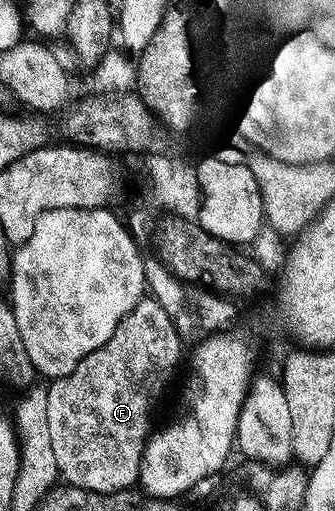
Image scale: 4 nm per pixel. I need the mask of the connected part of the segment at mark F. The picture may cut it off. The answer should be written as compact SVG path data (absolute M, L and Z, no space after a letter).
M144 298L121 318L117 330L113 330L113 338L105 346L81 358L68 376L47 384L45 415L49 417L49 442L53 445L53 458L57 458L59 475L66 483L101 494L138 485L143 451L153 431L151 411L174 378L183 347L185 341L169 314L165 314L165 306L154 298Z

